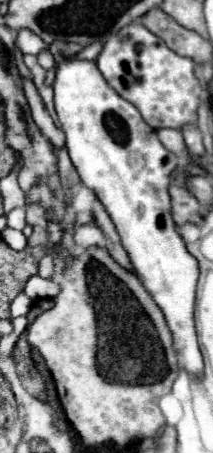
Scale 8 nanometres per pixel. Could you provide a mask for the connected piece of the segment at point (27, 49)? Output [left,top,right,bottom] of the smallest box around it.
[16,31,48,55]

